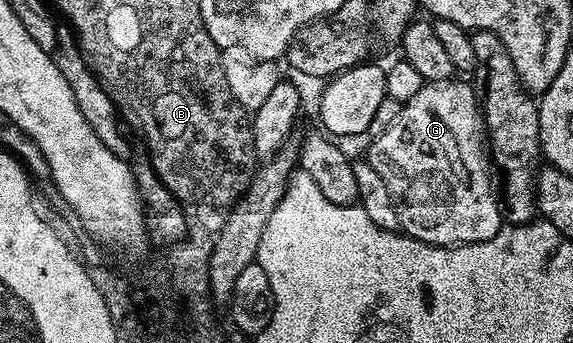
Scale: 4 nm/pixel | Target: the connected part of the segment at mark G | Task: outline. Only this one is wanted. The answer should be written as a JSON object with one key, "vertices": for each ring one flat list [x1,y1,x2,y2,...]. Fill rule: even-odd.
{"vertices":[[462,78,443,79,440,83,424,82,421,93,402,104,397,119,380,136,370,140,371,148,365,152,367,162,377,169,381,181,385,181,385,189,389,189,402,234,444,249,461,243,484,243,504,226,501,203,493,190,493,171,485,150,481,99,476,88,474,91,459,79]]}

